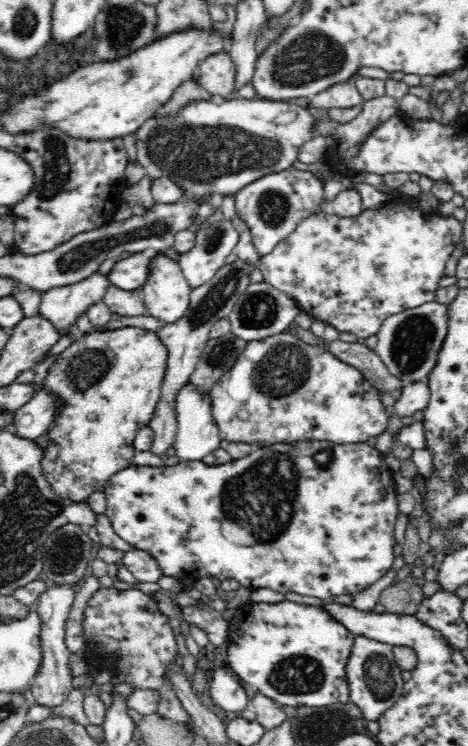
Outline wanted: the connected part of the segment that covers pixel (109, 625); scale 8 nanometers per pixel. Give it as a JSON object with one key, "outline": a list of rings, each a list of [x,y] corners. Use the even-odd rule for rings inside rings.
{"outline":[[[112,587],[96,590],[86,602],[82,617],[82,628],[85,646],[83,652],[88,657],[90,670],[106,671],[111,677],[124,676],[126,683],[133,687],[133,690],[151,690],[159,698],[157,713],[170,722],[180,726],[189,726],[192,722],[188,710],[182,705],[178,693],[172,687],[172,679],[166,677],[166,671],[171,665],[182,667],[180,655],[176,646],[176,636],[168,623],[166,615],[158,609],[151,596],[146,596],[140,589],[116,590]]]}

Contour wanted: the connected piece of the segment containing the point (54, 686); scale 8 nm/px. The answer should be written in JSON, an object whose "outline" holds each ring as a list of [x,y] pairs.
{"outline":[[[50,587],[40,594],[32,608],[41,618],[41,645],[43,664],[41,672],[32,684],[31,693],[40,705],[58,707],[70,696],[70,670],[68,666],[69,654],[64,644],[65,622],[73,606],[75,594],[79,587]]]}

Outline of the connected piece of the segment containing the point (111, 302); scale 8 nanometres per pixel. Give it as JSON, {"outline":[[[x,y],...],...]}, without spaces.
{"outline":[[[110,285],[102,301],[118,316],[126,318],[144,316],[147,310],[141,295],[140,289],[126,291]]]}

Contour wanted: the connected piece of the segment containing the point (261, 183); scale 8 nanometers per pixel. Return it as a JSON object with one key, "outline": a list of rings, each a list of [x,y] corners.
{"outline":[[[290,167],[286,170],[271,173],[247,185],[235,195],[235,210],[238,218],[248,226],[250,240],[256,247],[257,253],[262,257],[270,254],[277,244],[284,240],[291,232],[298,228],[302,220],[306,220],[317,212],[318,206],[325,199],[325,184],[310,171]]]}

